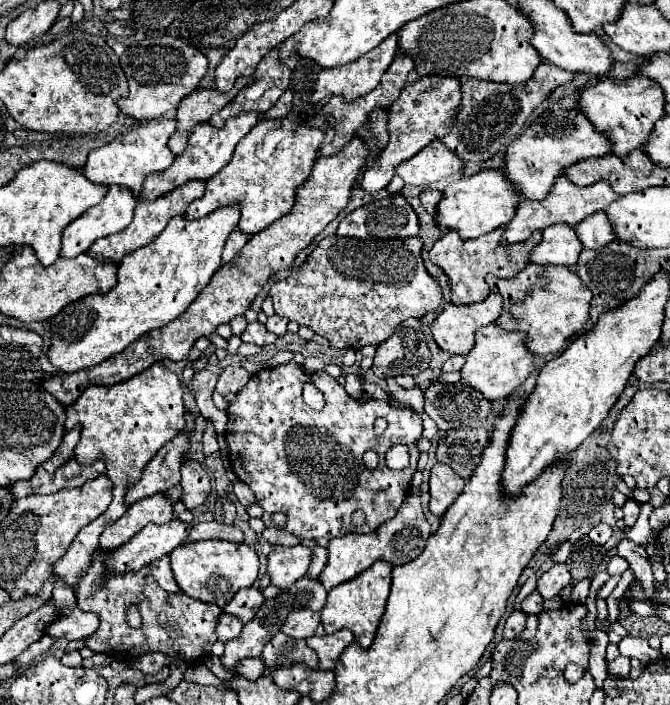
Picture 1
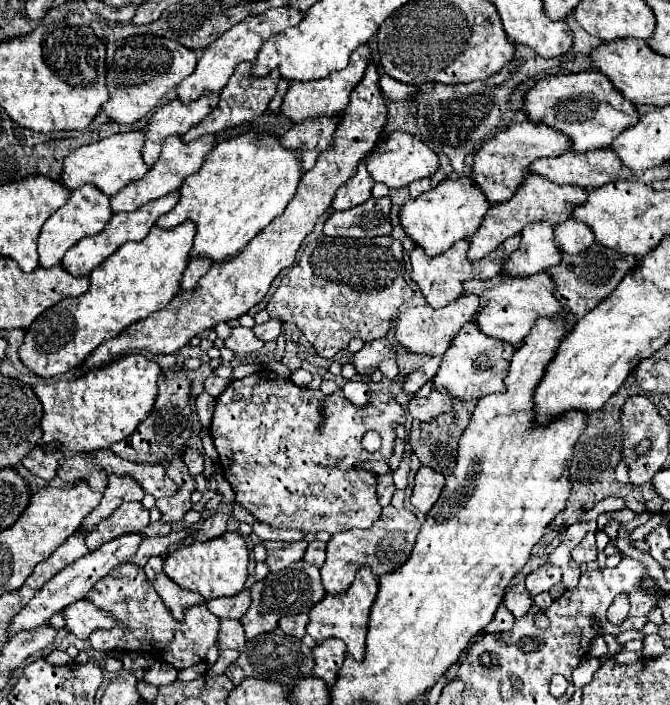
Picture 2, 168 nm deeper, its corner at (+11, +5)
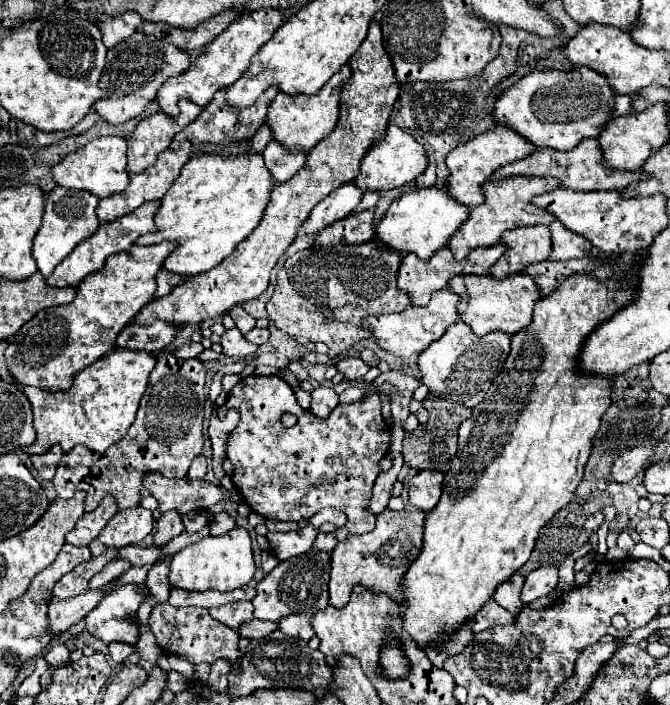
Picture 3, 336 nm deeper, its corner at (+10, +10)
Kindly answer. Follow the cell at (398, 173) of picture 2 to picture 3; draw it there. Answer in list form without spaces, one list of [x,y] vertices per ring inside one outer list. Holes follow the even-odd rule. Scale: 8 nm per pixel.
[[[388,122],[388,130],[386,130],[384,138],[378,140],[376,144],[372,144],[372,148],[362,158],[360,174],[354,180],[354,184],[362,190],[378,190],[378,192],[392,190],[392,188],[412,182],[418,174],[424,172],[426,164],[428,164],[428,156],[426,156],[424,146],[418,144],[408,132],[400,130],[394,122]]]

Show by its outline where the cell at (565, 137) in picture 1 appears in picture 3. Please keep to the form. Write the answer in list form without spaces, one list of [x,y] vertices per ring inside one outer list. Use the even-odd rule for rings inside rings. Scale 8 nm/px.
[[[500,126],[500,128],[494,128],[490,132],[484,132],[484,134],[478,134],[476,138],[468,140],[466,144],[454,148],[450,152],[450,156],[446,158],[446,164],[448,164],[448,170],[450,170],[450,178],[448,178],[448,190],[450,194],[460,200],[462,204],[474,208],[478,204],[482,204],[484,196],[482,196],[482,184],[490,180],[490,176],[502,168],[504,164],[508,162],[516,162],[516,160],[522,160],[526,156],[530,156],[532,152],[540,150],[538,146],[534,146],[530,140],[526,140],[524,136],[520,136],[518,132],[514,132],[512,128],[506,128],[506,126]]]

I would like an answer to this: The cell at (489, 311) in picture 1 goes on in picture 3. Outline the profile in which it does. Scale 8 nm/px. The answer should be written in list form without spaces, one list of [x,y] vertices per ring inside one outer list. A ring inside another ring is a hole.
[[[442,288],[434,292],[428,306],[408,306],[398,314],[368,316],[364,320],[364,324],[374,330],[374,338],[378,340],[378,346],[402,358],[412,358],[424,352],[424,348],[428,348],[432,340],[438,340],[446,332],[446,328],[454,322],[458,322],[458,296],[454,296],[450,288]]]

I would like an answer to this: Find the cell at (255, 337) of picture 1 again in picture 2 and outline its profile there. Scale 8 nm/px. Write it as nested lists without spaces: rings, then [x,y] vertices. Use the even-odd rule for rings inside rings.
[[[235,327],[231,331],[231,337],[225,339],[225,347],[231,349],[233,353],[245,355],[245,353],[253,353],[257,349],[263,347],[263,341],[257,341],[253,329],[245,329],[245,327]]]

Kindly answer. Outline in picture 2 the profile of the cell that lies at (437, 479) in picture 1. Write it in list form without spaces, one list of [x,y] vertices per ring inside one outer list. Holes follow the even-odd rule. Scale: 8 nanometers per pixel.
[[[421,467],[415,475],[411,505],[417,507],[421,513],[429,513],[433,503],[439,499],[443,485],[445,485],[445,477],[441,473],[435,473],[429,467]]]

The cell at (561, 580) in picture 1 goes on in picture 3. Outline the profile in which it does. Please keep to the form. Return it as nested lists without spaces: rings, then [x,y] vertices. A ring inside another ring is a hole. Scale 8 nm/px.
[[[554,564],[540,566],[540,568],[532,570],[526,576],[526,582],[522,588],[524,604],[530,604],[532,600],[546,596],[550,590],[556,588],[556,584],[558,584],[558,568]]]

